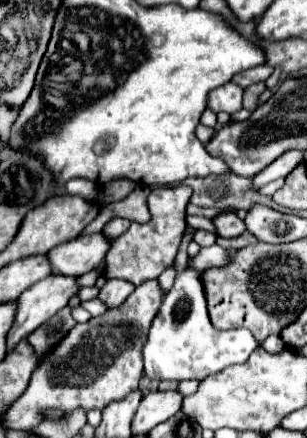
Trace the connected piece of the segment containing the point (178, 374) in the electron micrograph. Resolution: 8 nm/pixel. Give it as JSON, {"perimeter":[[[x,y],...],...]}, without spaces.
{"perimeter":[[[188,265],[182,273],[176,275],[174,287],[166,293],[164,303],[150,327],[148,343],[144,347],[144,371],[150,379],[158,381],[202,381],[210,373],[218,373],[230,365],[244,363],[258,345],[260,343],[248,329],[218,331],[210,323],[202,273]]]}

